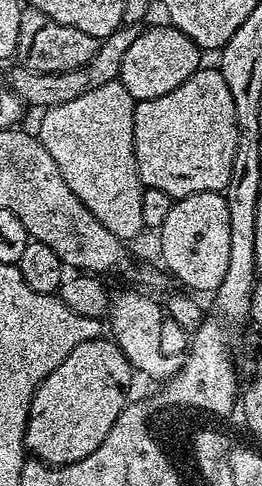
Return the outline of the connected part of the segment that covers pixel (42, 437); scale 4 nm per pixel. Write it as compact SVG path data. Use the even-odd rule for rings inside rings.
M101 338L74 346L60 365L46 374L30 402L25 449L35 459L53 466L73 464L94 454L106 434L110 434L110 426L118 422L118 414L122 414L126 403L124 391L131 386L132 379L130 362L115 340Z

